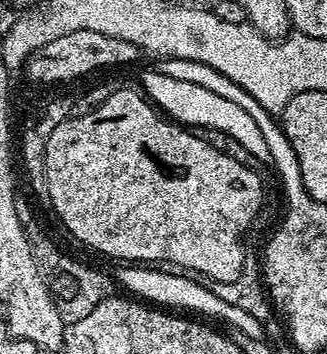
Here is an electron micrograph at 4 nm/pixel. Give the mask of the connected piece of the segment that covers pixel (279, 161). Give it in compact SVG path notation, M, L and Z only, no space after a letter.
M165 58L158 63L157 69L165 76L173 76L173 80L189 80L193 84L201 84L201 88L209 88L209 92L217 92L217 96L222 96L225 100L233 100L233 104L245 108L245 112L249 112L249 116L253 116L257 128L261 128L261 136L265 136L265 144L269 147L271 162L279 169L279 178L283 181L285 198L303 198L303 181L297 164L297 156L285 136L282 125L276 119L275 122L271 119L273 116L271 110L261 108L261 104L257 104L257 100L253 100L253 96L249 96L249 92L245 92L245 88L233 84L233 80L229 80L229 76L221 76L221 72L217 72L217 68L209 68L209 64L201 64L197 60Z

